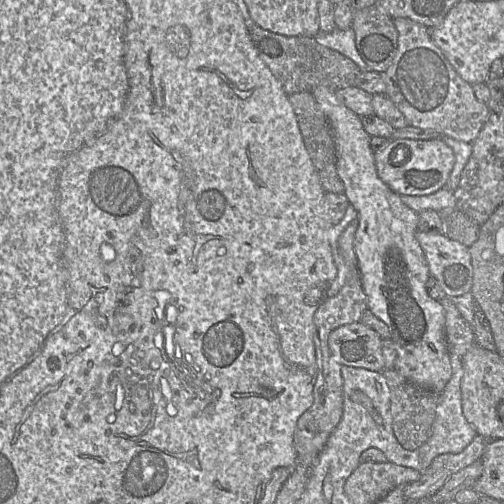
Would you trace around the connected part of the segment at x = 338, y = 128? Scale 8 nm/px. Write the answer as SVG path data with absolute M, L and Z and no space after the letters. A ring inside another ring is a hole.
M318 85L311 91L312 95L320 105L323 110L332 134L334 138L335 144L335 152L336 152L336 170L338 172L339 177L344 183L345 191L344 194L348 198L349 202L358 212L358 227L355 233L354 240L354 251L358 260L358 270L361 277L362 288L367 296L367 307L368 309L380 320L382 320L386 325L391 329L391 341L395 345L397 351L397 358L395 361L394 368L401 375L403 375L407 380L409 380L414 385L434 391L436 393L441 393L448 383L449 379L452 376L452 368L450 364L450 355L448 350L448 345L445 336L445 312L438 300L431 298L426 290L426 282L430 276L428 264L424 255L424 252L416 238L416 232L418 231L418 213L411 208L409 208L406 204L401 200L400 195L393 192L377 175L375 160L374 160L374 152L370 146L370 135L364 130L364 127L361 122L360 116L351 111L345 105L343 105L336 97L335 90L325 85Z

